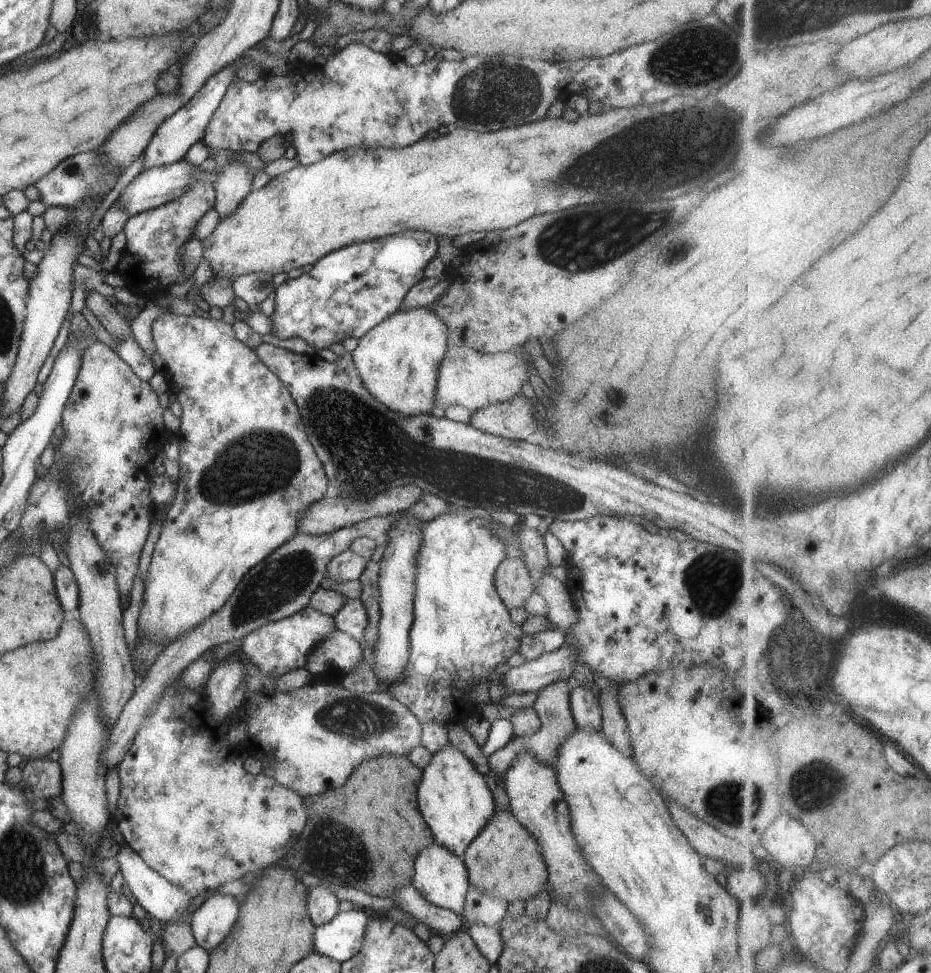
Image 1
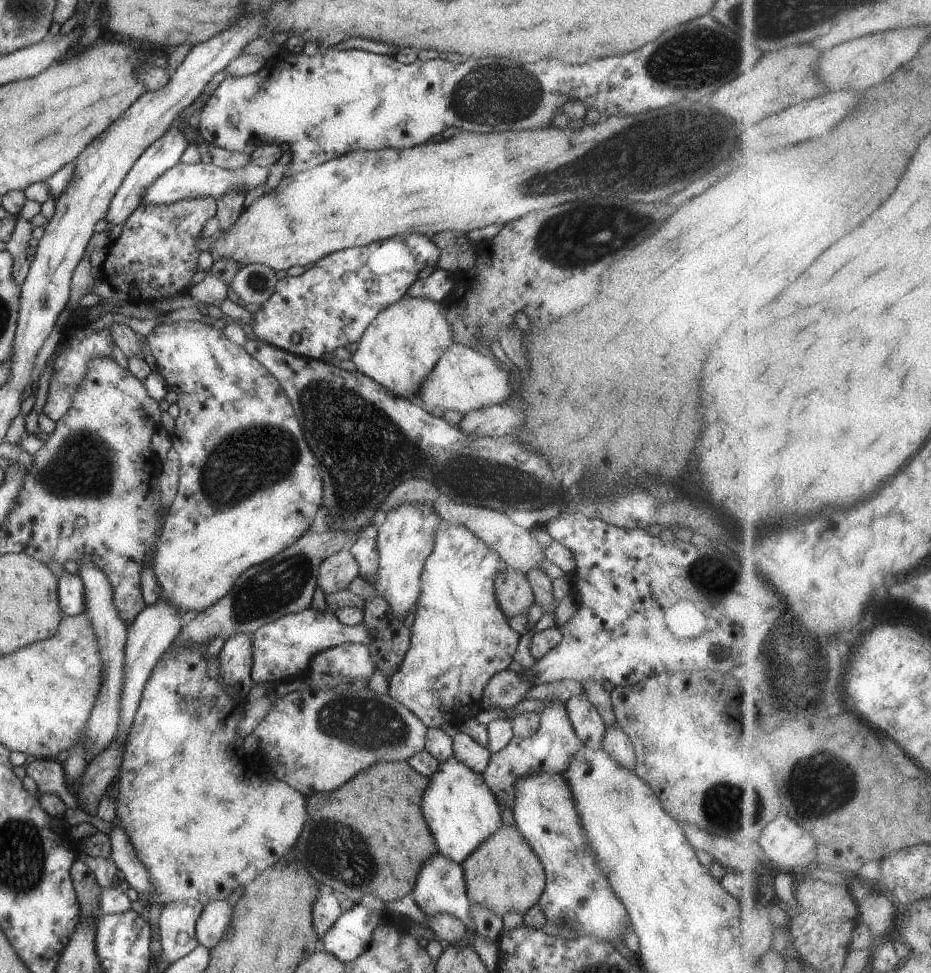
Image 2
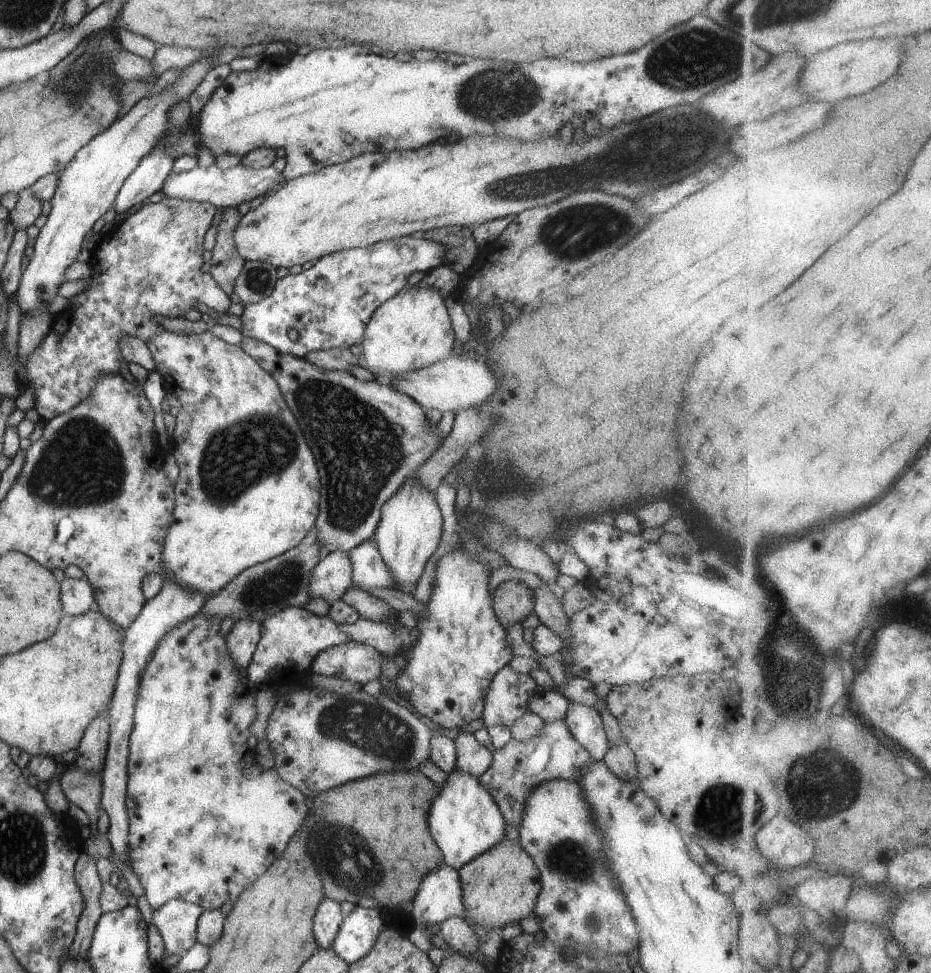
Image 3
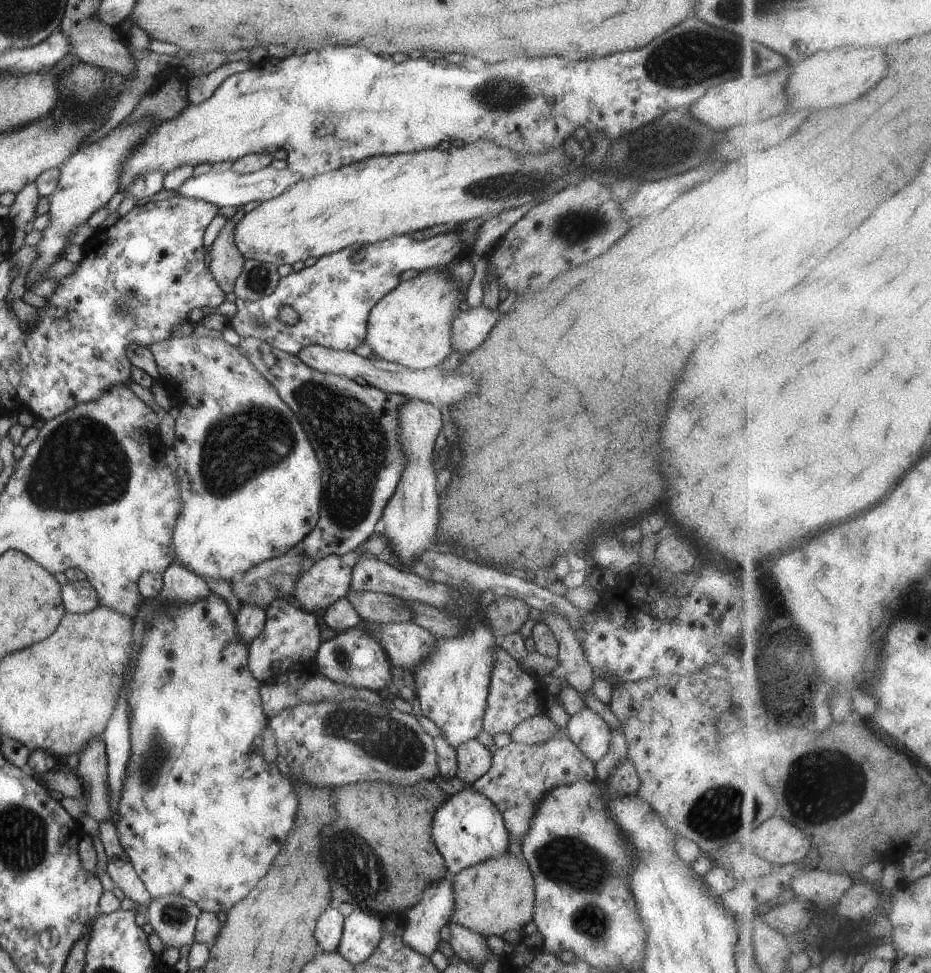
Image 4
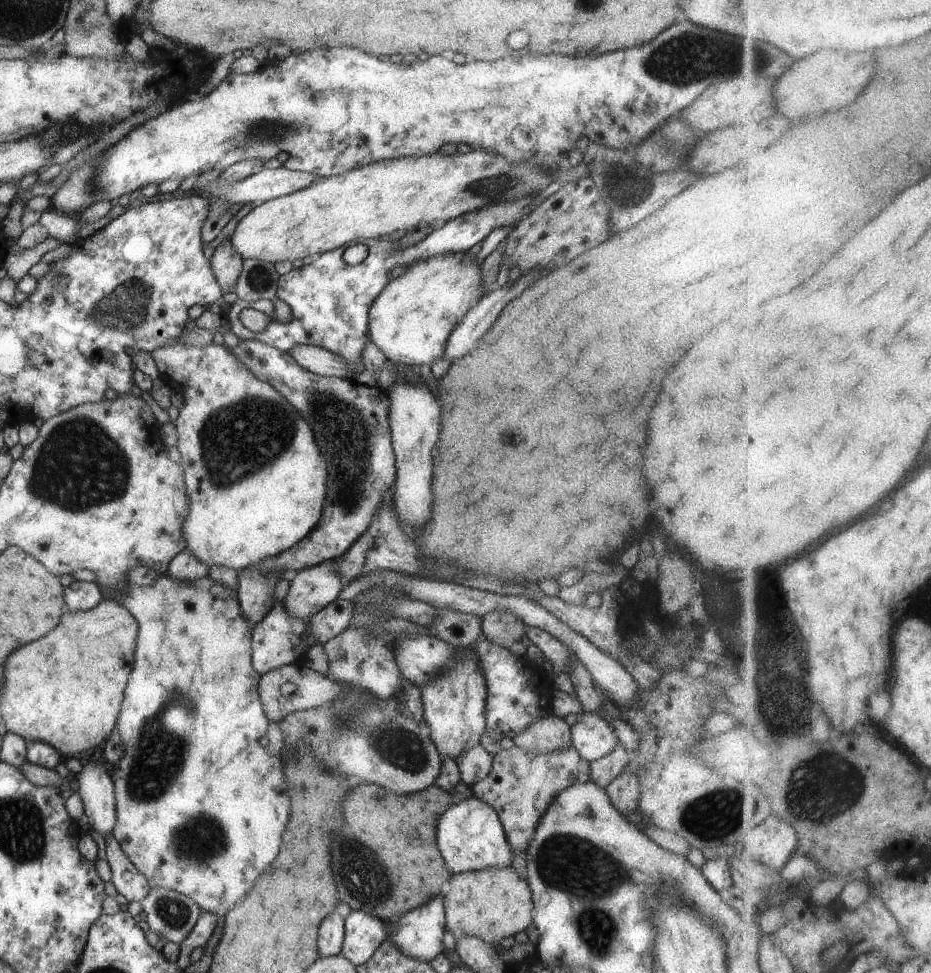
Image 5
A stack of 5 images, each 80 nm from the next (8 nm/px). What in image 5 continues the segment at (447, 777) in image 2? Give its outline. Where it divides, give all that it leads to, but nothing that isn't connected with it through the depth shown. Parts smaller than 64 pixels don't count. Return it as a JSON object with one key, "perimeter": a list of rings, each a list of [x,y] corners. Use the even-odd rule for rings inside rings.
{"perimeter":[[[474,796],[458,801],[442,814],[436,823],[436,840],[442,858],[453,874],[511,866],[513,852],[498,813]]]}

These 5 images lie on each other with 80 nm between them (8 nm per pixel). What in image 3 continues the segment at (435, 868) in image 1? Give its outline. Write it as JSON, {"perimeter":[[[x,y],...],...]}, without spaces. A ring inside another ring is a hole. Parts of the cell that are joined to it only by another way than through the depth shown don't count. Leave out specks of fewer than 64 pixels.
{"perimeter":[[[444,862],[439,869],[428,873],[421,880],[420,888],[411,902],[411,915],[413,918],[414,928],[412,932],[408,933],[406,936],[409,941],[412,941],[412,944],[416,945],[416,948],[419,948],[422,952],[427,953],[432,946],[430,944],[430,936],[432,934],[428,928],[430,928],[430,926],[434,926],[434,924],[441,925],[442,922],[450,917],[460,917],[468,921],[479,938],[483,938],[487,935],[487,931],[484,927],[474,925],[465,916],[462,889],[458,871],[450,868],[448,865],[444,864]]]}

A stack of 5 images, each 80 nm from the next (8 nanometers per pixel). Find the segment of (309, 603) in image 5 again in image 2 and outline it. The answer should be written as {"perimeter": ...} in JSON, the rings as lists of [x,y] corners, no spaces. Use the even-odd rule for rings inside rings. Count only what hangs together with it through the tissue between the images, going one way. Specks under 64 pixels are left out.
{"perimeter":[[[349,548],[326,557],[317,568],[317,586],[325,595],[331,595],[358,577],[358,563]]]}

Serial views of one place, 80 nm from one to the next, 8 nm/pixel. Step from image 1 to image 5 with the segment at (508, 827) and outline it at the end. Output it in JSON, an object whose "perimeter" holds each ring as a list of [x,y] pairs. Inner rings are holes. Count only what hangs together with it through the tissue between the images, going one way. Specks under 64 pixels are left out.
{"perimeter":[[[511,866],[454,874],[449,891],[443,896],[443,903],[445,930],[450,930],[456,941],[463,936],[473,936],[495,945],[504,938],[516,936],[518,932],[526,932],[533,923],[533,896],[530,887]]]}

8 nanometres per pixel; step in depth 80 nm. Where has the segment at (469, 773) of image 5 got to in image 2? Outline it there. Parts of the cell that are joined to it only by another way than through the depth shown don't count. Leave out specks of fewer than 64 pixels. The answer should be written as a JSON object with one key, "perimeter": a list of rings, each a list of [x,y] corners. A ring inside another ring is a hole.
{"perimeter":[[[459,731],[453,738],[453,747],[453,756],[474,772],[481,774],[488,766],[492,752],[476,743],[468,733]]]}

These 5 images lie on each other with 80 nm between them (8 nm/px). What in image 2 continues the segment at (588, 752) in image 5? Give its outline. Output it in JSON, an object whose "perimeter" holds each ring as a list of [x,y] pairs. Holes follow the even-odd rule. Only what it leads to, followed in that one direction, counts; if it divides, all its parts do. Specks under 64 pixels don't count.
{"perimeter":[[[586,695],[572,697],[564,703],[576,736],[592,750],[602,749],[607,728],[600,713],[588,697]]]}

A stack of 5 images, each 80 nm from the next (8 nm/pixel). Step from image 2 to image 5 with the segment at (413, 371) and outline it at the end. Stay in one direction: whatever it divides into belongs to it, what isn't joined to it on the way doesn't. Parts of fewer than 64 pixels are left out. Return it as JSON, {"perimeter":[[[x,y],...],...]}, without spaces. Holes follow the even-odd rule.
{"perimeter":[[[468,251],[431,256],[410,263],[404,274],[388,281],[370,305],[369,340],[380,347],[388,361],[418,369],[424,364],[431,365],[444,354],[448,335],[462,322],[473,304],[485,295],[480,265],[478,259]]]}

